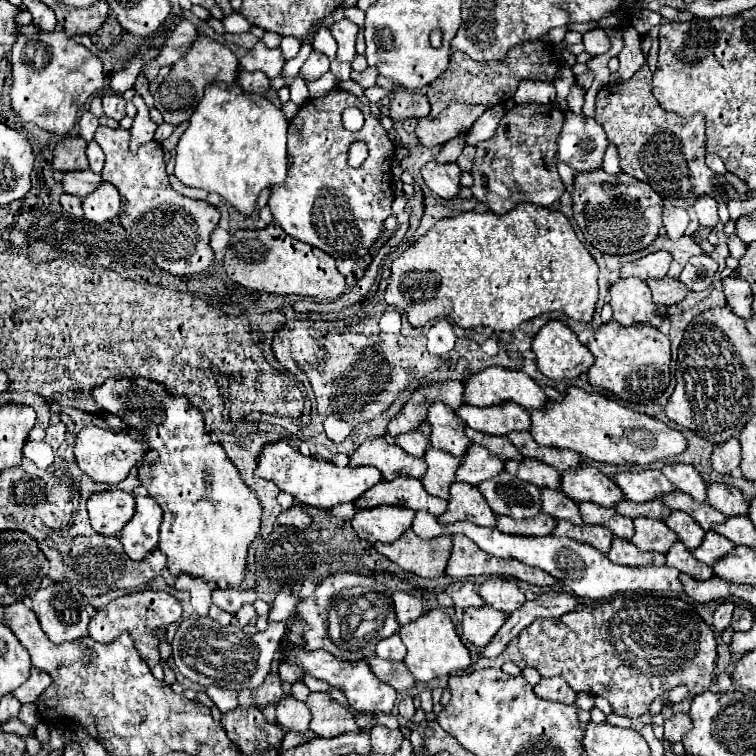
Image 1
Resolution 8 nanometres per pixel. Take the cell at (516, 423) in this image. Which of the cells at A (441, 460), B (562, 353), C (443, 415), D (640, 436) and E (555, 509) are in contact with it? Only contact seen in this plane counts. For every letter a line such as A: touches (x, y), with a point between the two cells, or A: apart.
A: apart
B: apart
C: touches (460, 417)
D: touches (529, 419)
E: apart

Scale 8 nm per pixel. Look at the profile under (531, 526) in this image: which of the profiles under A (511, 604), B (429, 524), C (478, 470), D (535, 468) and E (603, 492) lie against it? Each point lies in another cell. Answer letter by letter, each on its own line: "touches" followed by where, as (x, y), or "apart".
A: apart
B: touches (520, 534)
C: apart
D: apart
E: apart

